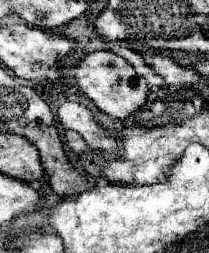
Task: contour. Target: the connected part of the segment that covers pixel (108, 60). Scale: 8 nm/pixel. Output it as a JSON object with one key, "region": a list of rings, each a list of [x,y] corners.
{"region":[[[101,51],[101,53],[89,53],[85,61],[81,61],[77,67],[71,69],[73,81],[79,85],[79,89],[107,115],[125,121],[129,115],[133,115],[149,95],[149,83],[145,77],[137,75],[135,69],[119,55],[111,51]]]}

